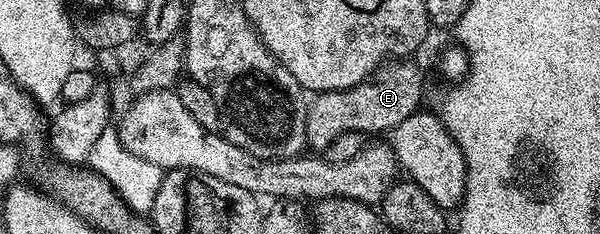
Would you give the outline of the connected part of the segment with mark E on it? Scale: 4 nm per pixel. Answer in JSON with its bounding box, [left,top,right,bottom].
[306,59,422,151]

